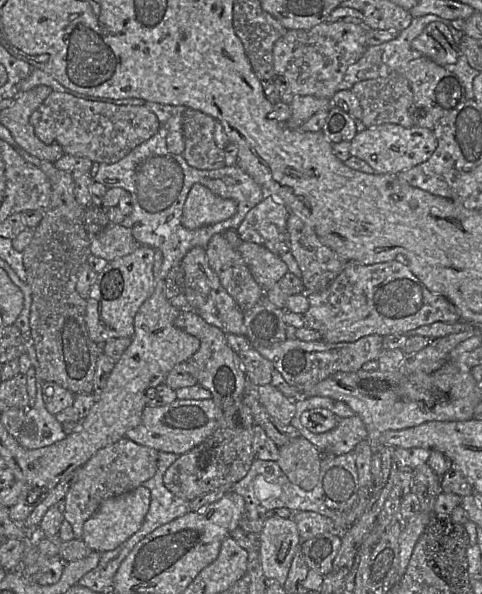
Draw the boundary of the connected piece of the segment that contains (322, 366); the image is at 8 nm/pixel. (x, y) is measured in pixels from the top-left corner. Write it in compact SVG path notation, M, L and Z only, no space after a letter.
M369 335L355 342L329 343L323 340L301 341L286 339L268 347L253 347L268 359L285 381L299 393L307 392L318 382L335 372L356 372L368 361L377 360L383 352L383 336Z

